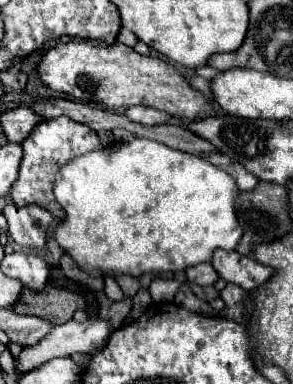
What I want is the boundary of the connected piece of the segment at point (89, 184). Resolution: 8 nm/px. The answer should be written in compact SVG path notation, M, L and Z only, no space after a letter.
M133 139L119 147L109 145L81 155L59 169L55 177L55 199L67 215L55 227L55 241L93 277L117 277L117 273L141 277L149 271L183 271L191 265L211 261L217 247L225 251L237 247L243 231L233 211L235 189L237 185L231 175L199 155L171 149L153 139Z

